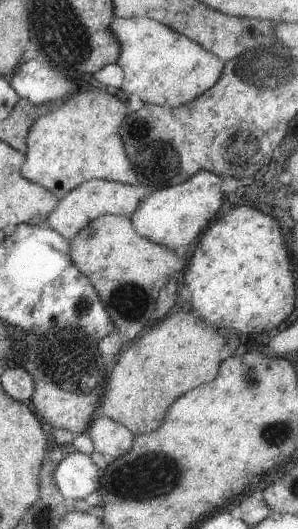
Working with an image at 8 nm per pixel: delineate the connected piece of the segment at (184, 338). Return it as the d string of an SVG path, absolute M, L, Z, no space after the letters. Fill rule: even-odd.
M194 312L170 314L160 322L160 326L152 327L132 342L126 342L126 347L120 354L122 358L116 362L112 370L107 396L100 406L100 416L123 423L135 435L154 432L156 428L160 428L166 412L169 412L176 398L180 398L182 394L200 384L206 385L207 382L214 381L222 364L220 350L224 344L226 340L216 330L208 328Z

